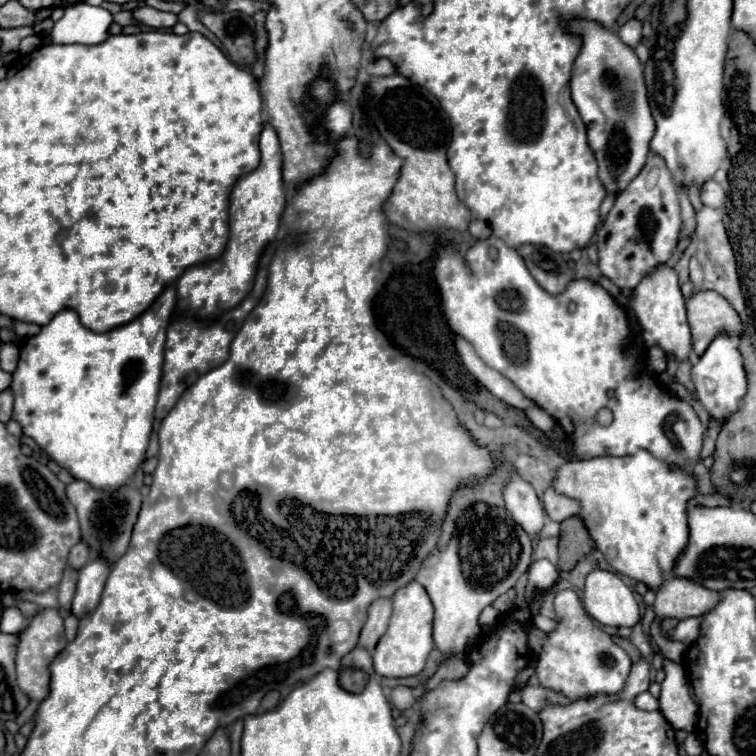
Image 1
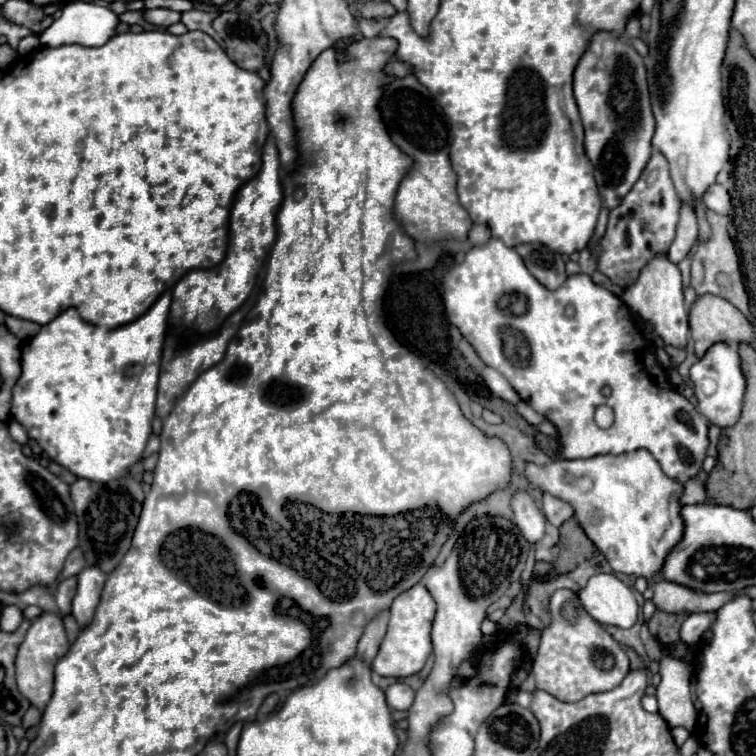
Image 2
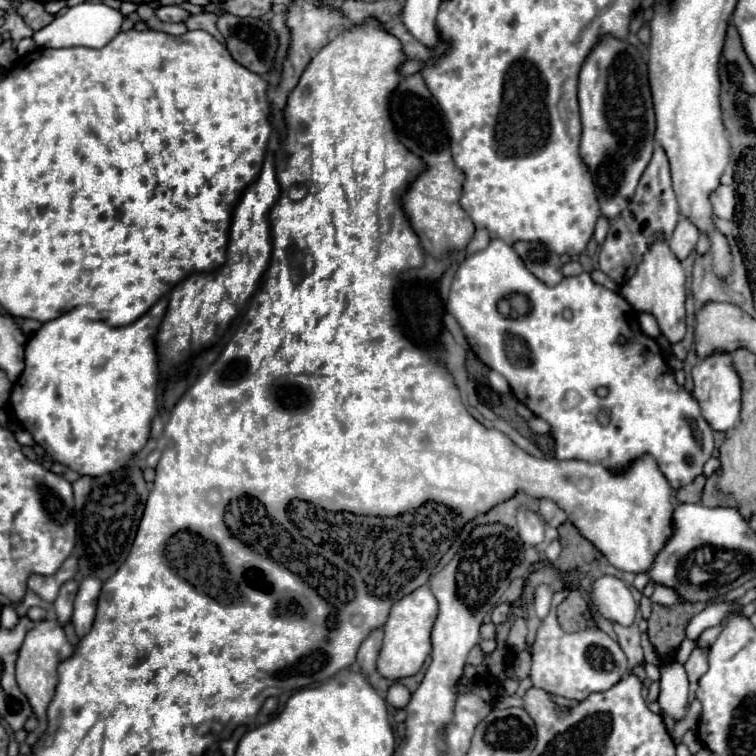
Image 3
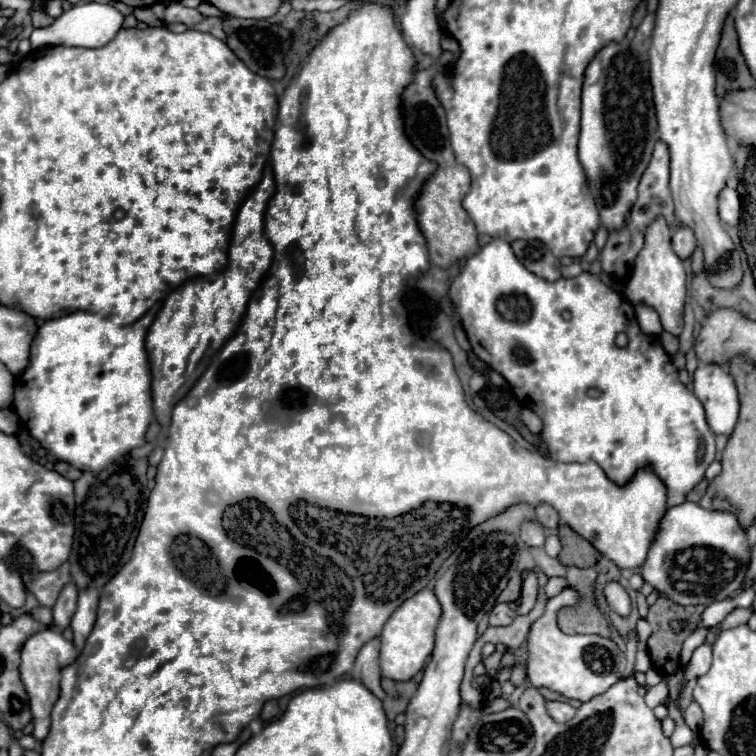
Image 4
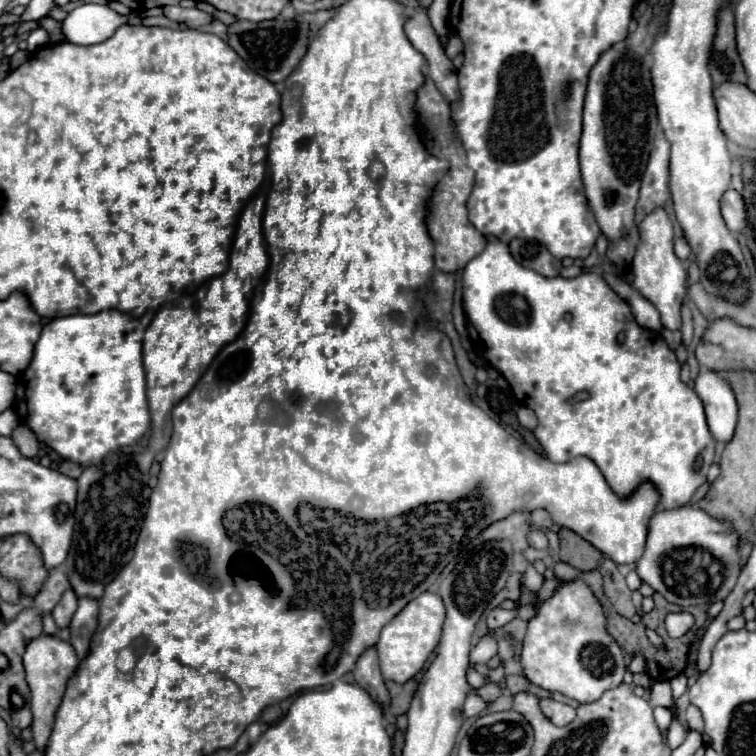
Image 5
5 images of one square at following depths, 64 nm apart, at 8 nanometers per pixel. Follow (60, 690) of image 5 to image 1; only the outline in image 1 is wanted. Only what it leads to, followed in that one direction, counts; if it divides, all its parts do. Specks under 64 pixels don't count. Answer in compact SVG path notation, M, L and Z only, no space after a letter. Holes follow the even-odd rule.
M44 608L38 614L34 614L28 620L28 626L18 634L18 654L16 654L16 676L18 676L18 686L20 690L30 698L30 700L44 700L48 694L48 684L50 684L50 662L52 658L64 650L66 636L64 636L64 620L60 610L56 608Z

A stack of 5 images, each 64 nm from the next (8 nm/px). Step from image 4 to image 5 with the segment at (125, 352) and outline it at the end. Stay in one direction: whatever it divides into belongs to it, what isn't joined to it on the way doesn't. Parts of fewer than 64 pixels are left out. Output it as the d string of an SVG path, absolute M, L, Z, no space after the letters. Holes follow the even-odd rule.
M104 310L92 316L72 314L54 318L42 328L40 340L34 346L30 368L26 368L18 378L22 392L18 394L16 388L16 412L36 438L64 460L72 460L80 466L98 466L106 456L118 454L124 446L138 444L150 428L152 420L146 396L142 338L154 314L154 310L148 310L140 318L130 318L118 310Z

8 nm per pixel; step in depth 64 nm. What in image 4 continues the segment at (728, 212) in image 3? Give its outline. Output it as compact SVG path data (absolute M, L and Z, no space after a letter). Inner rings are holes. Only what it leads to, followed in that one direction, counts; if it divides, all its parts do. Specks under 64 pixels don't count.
M724 188L718 196L718 214L720 214L720 220L730 224L730 226L736 226L738 224L738 218L740 218L740 196L736 196L736 190L734 188Z

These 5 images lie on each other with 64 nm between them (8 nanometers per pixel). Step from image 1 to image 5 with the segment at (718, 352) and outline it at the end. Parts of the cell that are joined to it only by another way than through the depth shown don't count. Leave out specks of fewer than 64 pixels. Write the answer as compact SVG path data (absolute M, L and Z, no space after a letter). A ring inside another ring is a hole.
M702 368L698 378L694 380L694 390L704 404L706 420L710 432L716 440L728 442L734 436L738 404L734 400L734 392L726 380L708 368Z

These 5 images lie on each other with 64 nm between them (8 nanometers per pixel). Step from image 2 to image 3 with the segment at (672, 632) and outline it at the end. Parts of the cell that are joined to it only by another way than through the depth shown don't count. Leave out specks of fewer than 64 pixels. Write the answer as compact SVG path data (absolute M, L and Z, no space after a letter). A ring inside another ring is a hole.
M660 604L652 606L652 616L648 618L648 636L650 636L650 642L654 644L658 656L662 658L662 662L672 662L676 658L674 656L676 648L684 640L684 628L686 628L688 620L700 612L700 608L702 608L702 604L678 604L672 608L666 608Z

